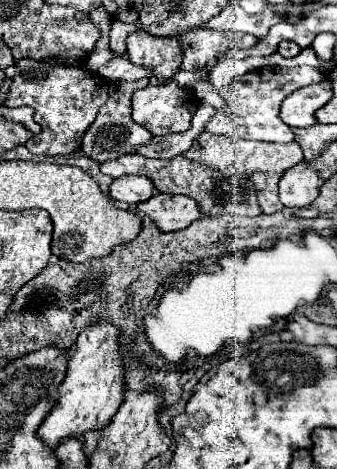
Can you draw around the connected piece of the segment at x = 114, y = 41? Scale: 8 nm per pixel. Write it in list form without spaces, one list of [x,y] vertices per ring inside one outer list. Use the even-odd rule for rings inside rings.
[[[115,20],[113,26],[111,26],[111,30],[109,30],[109,48],[111,48],[111,52],[115,56],[125,56],[125,38],[131,32],[139,30],[139,28],[141,28],[139,22],[137,24],[123,24],[123,22]]]

